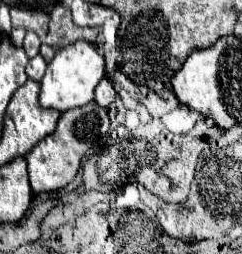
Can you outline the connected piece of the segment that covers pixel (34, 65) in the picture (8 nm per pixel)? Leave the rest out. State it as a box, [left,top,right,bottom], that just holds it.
[27,55,47,81]

